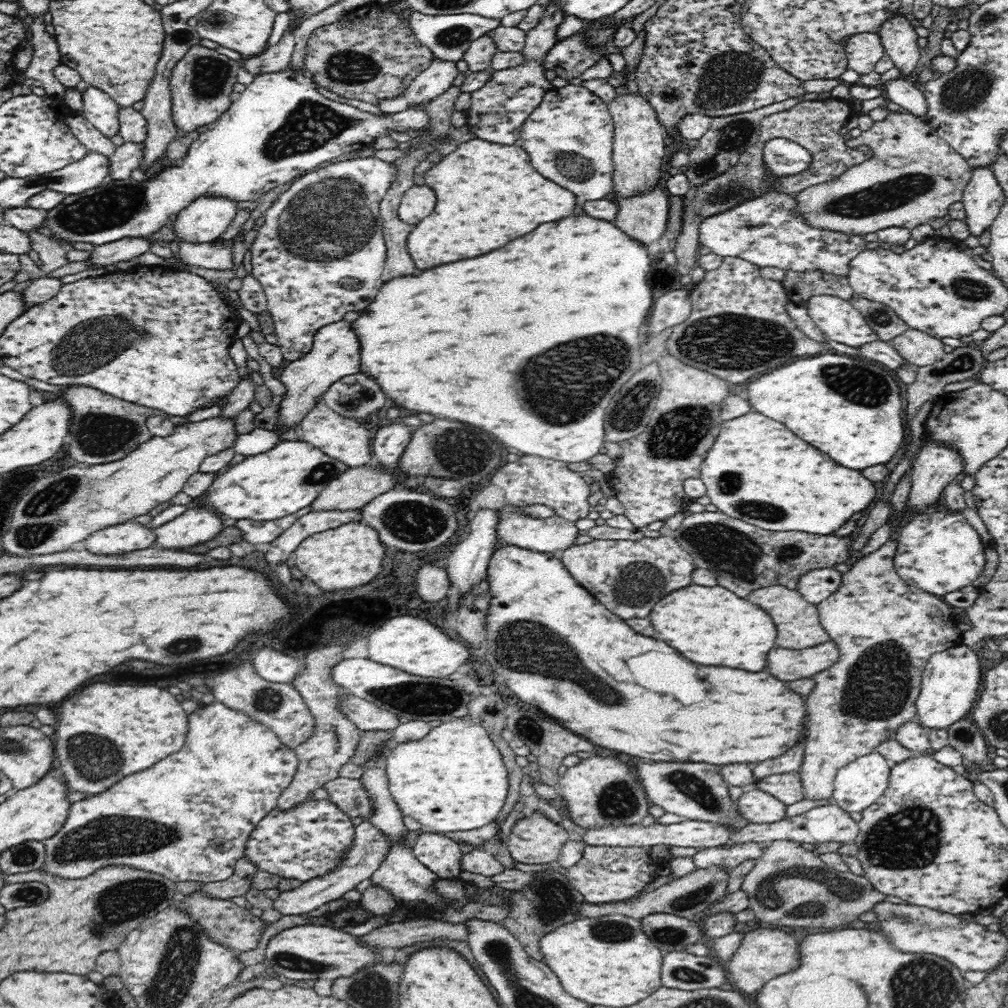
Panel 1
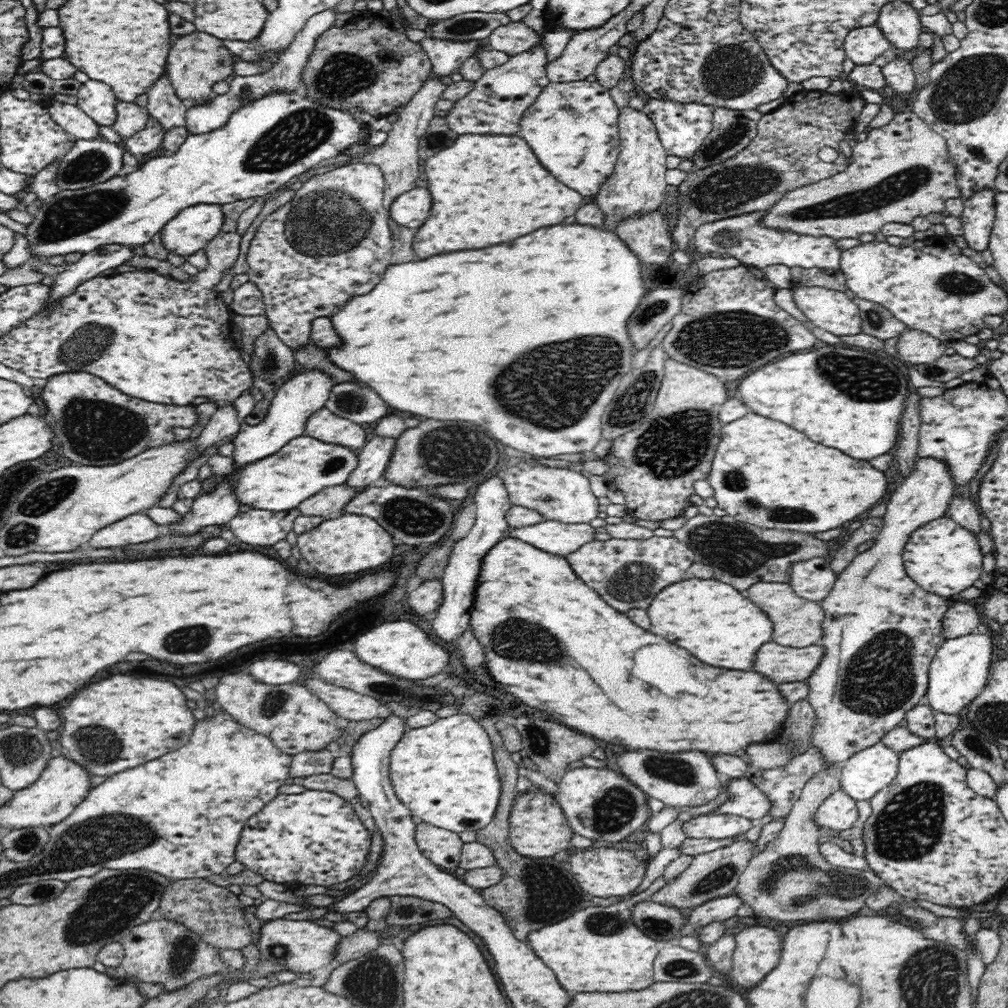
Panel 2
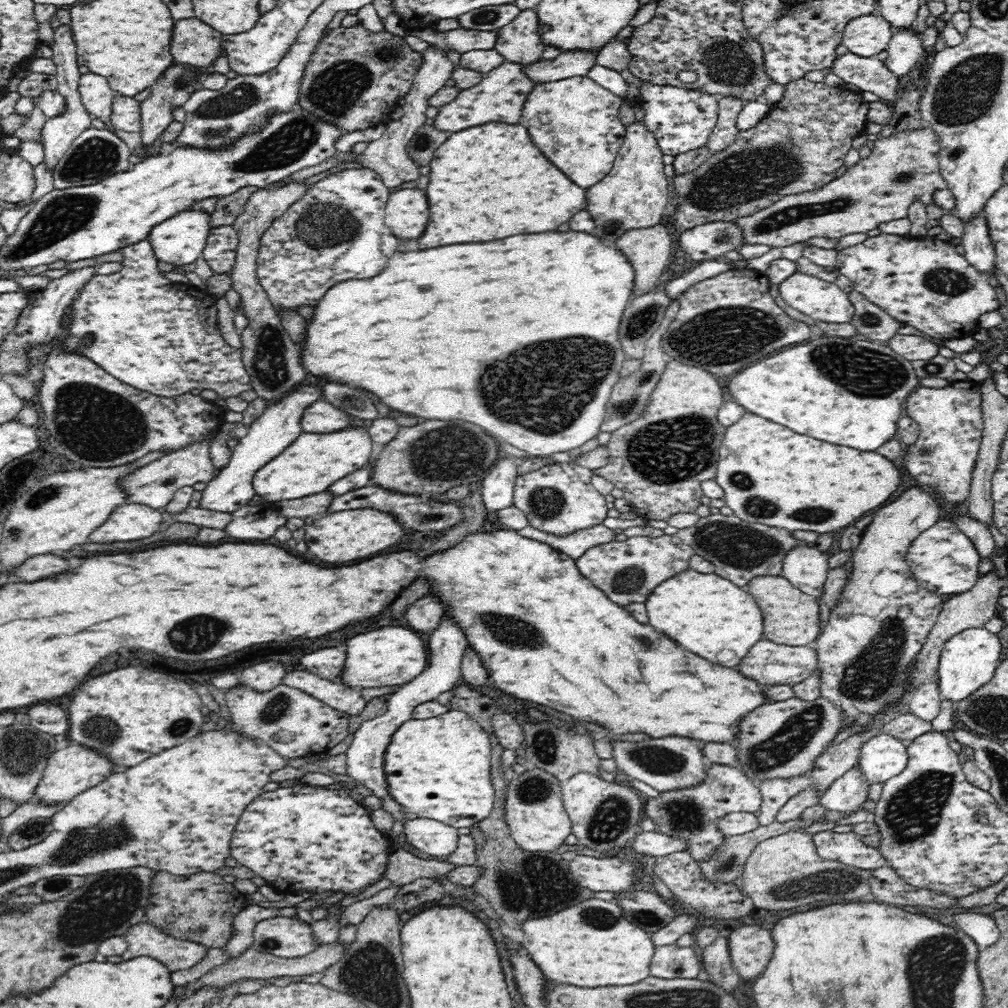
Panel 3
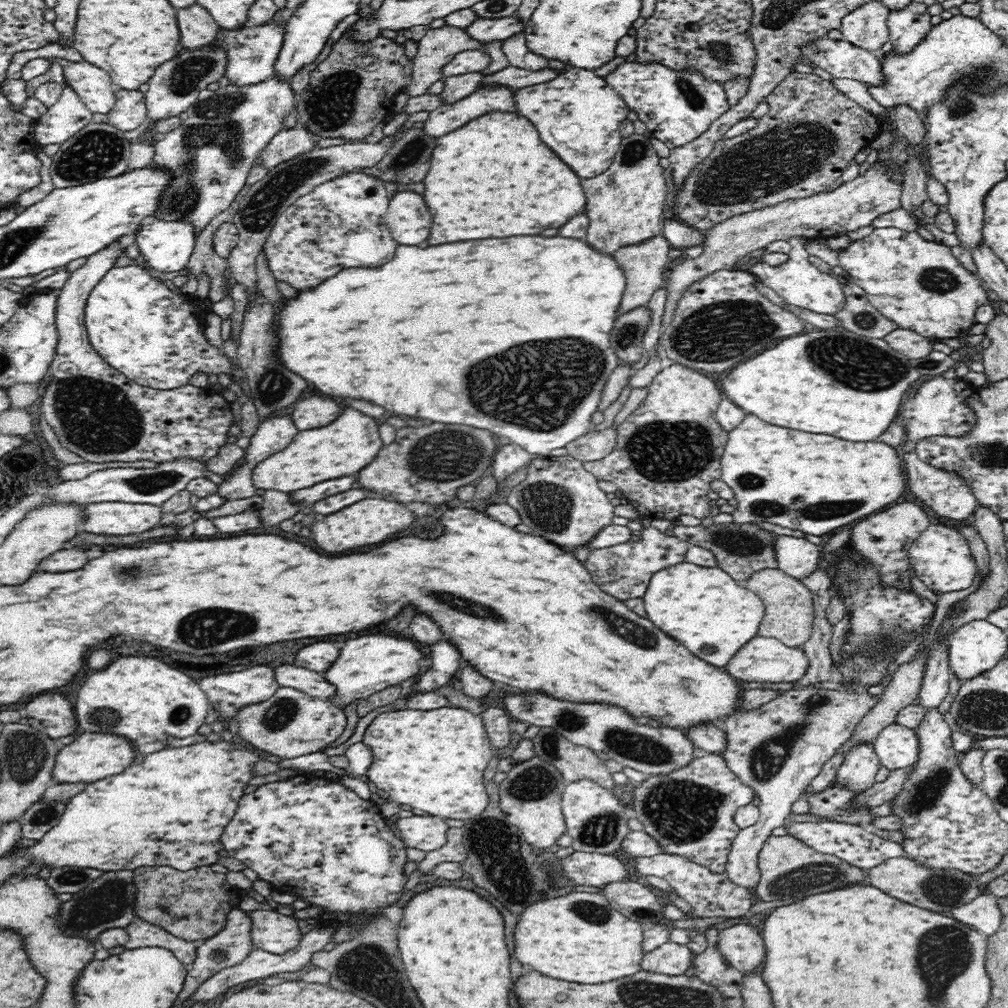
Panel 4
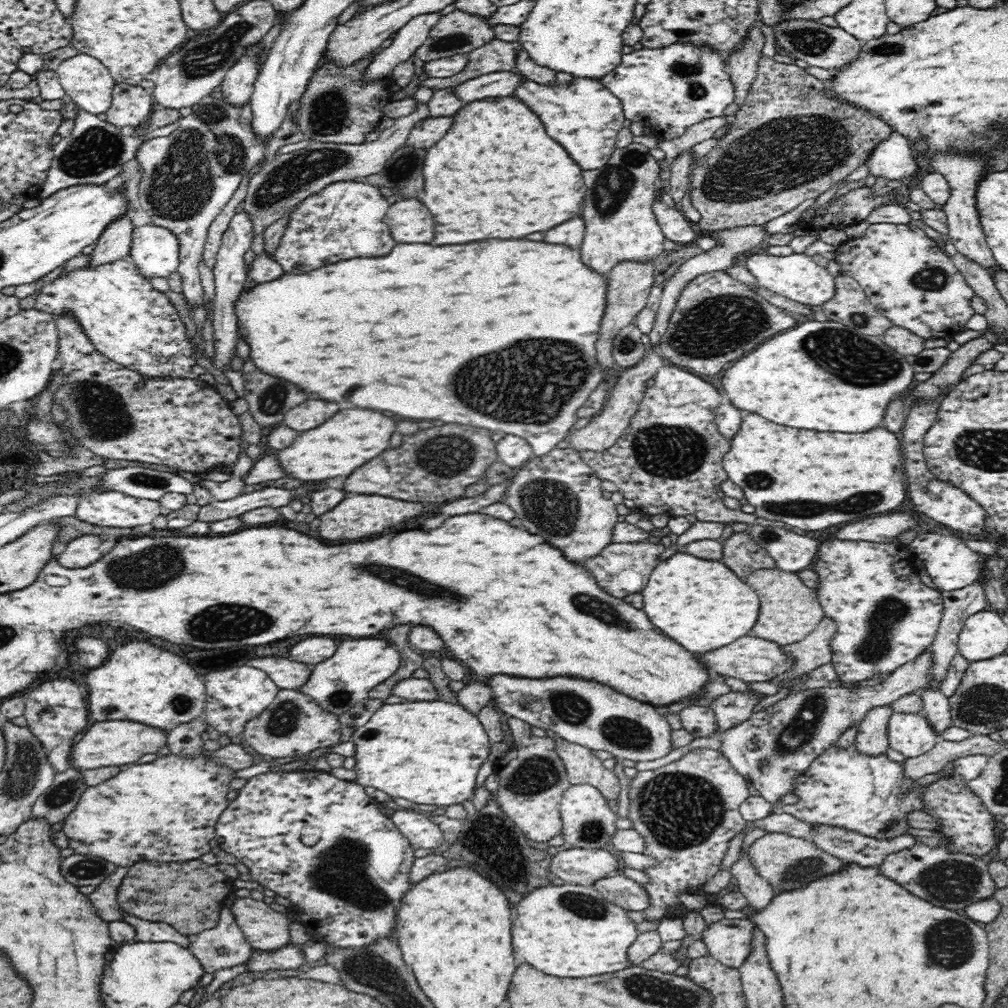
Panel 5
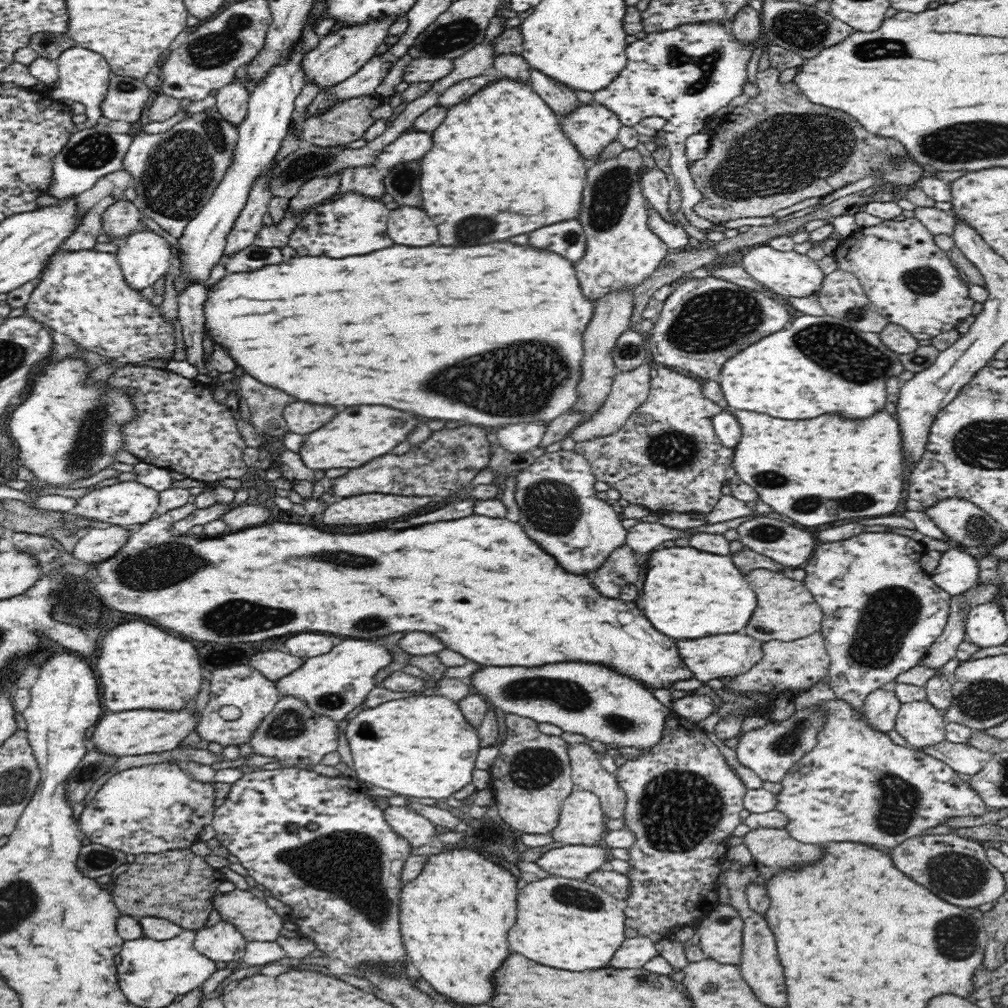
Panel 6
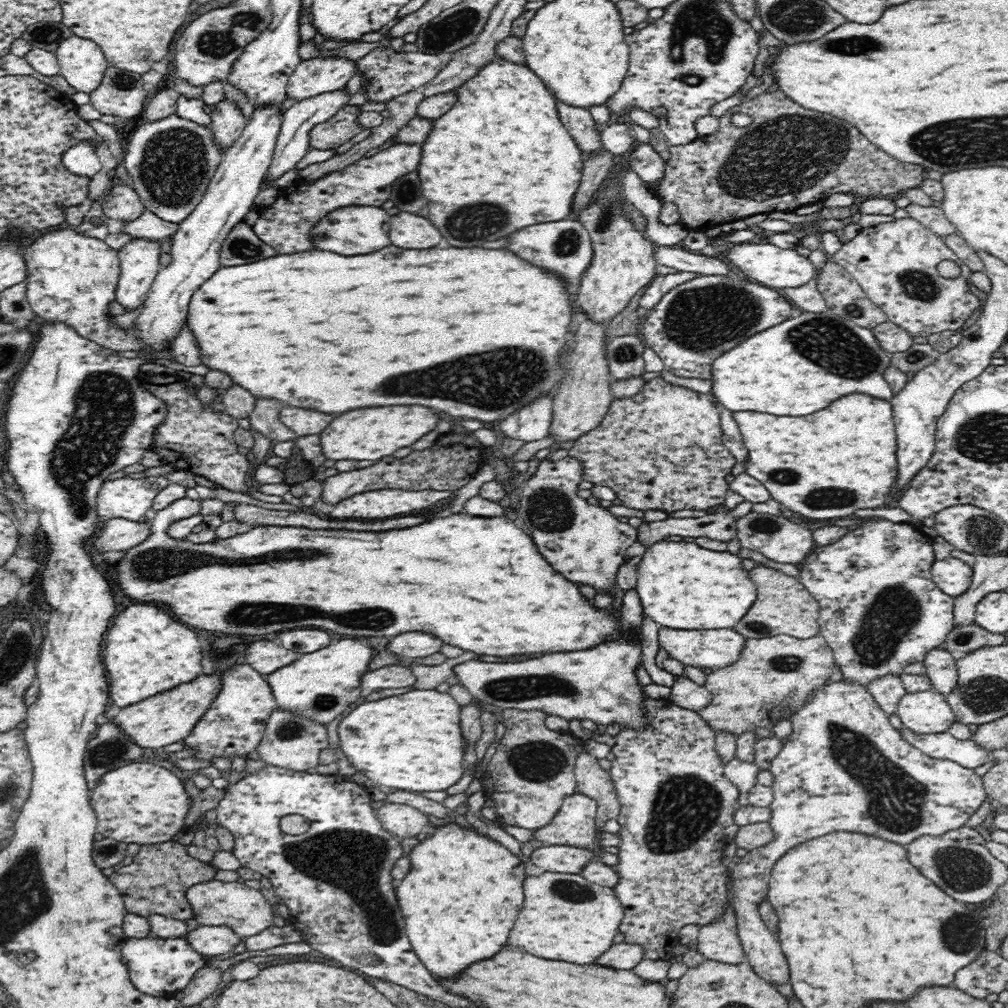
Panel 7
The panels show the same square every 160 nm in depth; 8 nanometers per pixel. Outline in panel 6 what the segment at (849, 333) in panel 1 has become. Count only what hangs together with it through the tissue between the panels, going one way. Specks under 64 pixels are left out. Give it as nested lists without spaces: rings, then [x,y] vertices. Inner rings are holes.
[[[757,239],[751,249],[742,256],[742,268],[782,300],[788,297],[804,298],[818,295],[825,277],[816,261],[810,259],[808,255],[799,254],[796,251],[778,251],[762,239]]]

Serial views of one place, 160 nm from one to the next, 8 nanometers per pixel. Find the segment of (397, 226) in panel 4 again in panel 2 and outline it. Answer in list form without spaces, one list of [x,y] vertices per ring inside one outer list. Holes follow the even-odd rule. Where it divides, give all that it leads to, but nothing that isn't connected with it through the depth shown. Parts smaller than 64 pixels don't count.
[[[414,187],[412,190],[398,196],[390,207],[389,215],[394,222],[406,228],[420,228],[430,214],[432,196],[424,187]]]

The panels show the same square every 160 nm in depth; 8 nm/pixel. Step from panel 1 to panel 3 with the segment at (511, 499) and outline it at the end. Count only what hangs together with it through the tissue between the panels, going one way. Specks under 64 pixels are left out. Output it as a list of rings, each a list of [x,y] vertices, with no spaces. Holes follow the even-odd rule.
[[[573,462],[550,464],[524,476],[517,474],[513,505],[524,512],[530,525],[556,536],[602,524],[608,508],[603,495],[590,483],[592,475],[592,471]]]

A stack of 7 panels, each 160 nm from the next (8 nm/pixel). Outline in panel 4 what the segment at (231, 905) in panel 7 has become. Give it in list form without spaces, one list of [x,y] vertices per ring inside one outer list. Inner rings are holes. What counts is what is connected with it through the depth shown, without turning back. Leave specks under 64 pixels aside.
[[[256,910],[249,912],[252,919],[252,928],[250,930],[250,940],[253,942],[255,949],[264,950],[269,954],[282,956],[290,952],[300,944],[302,932],[298,927],[297,920],[293,917],[283,916],[278,910],[266,912],[266,910]]]

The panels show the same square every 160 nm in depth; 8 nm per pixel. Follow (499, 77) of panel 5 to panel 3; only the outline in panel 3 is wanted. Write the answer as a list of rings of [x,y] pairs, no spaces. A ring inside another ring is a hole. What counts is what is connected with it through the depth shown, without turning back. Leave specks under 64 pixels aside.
[[[564,50],[552,60],[540,60],[526,68],[536,83],[586,76],[597,65],[598,50]]]

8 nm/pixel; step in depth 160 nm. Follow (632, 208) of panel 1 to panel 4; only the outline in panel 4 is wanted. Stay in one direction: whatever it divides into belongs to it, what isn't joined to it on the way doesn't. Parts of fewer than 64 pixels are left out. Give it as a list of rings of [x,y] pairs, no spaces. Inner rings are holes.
[[[657,233],[656,236],[652,236],[652,238],[644,240],[644,242],[638,242],[638,244],[620,246],[620,248],[616,249],[616,252],[613,252],[612,255],[627,276],[626,288],[623,294],[624,300],[619,306],[620,314],[646,305],[652,294],[666,285],[664,271],[675,254],[676,251],[672,248],[669,240],[664,238],[661,233]]]

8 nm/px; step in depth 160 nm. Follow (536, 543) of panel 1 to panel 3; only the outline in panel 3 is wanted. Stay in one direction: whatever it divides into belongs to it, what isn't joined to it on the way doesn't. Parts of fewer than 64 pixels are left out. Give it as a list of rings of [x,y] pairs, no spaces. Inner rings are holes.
[[[596,524],[590,528],[582,528],[570,534],[563,536],[556,536],[538,528],[528,525],[526,528],[518,530],[525,538],[532,538],[532,540],[540,540],[544,544],[550,544],[551,548],[560,551],[564,554],[570,555],[570,558],[580,558],[584,552],[590,548],[596,547],[600,544],[607,544],[617,539],[617,531],[607,528],[602,524]]]

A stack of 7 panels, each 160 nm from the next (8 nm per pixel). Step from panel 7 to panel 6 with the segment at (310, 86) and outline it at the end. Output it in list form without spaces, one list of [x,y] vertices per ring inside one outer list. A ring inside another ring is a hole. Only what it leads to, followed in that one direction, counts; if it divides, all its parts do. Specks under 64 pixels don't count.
[[[378,16],[368,22],[356,24],[356,26],[344,26],[320,36],[318,44],[304,56],[303,71],[307,73],[307,80],[316,82],[322,86],[334,86],[340,84],[352,74],[356,74],[366,62],[373,58],[378,50],[378,46],[385,42],[389,35],[388,28],[396,22],[400,16]]]

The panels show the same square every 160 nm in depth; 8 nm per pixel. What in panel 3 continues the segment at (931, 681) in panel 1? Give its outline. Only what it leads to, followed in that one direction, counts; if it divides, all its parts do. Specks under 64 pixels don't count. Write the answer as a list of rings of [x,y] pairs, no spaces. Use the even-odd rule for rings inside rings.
[[[984,627],[967,628],[949,638],[940,650],[940,660],[936,668],[940,698],[956,704],[986,686],[992,680],[1000,662],[998,660],[1000,650],[1002,650],[1002,644],[998,636]]]

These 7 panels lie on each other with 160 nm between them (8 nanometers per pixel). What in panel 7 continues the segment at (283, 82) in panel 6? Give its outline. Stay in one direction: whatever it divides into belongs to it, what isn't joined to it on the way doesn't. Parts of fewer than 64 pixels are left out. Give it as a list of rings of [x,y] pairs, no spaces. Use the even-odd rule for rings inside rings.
[[[260,104],[254,106],[252,116],[247,119],[244,130],[240,136],[234,140],[234,144],[223,152],[222,162],[218,165],[211,183],[208,185],[202,201],[185,218],[171,236],[170,256],[172,262],[167,267],[161,268],[156,275],[150,290],[148,291],[142,313],[137,316],[135,324],[137,324],[137,332],[139,332],[140,340],[149,346],[150,352],[164,351],[164,344],[168,346],[168,342],[172,344],[178,330],[182,328],[186,316],[188,316],[188,304],[192,294],[220,268],[220,251],[223,247],[225,238],[236,228],[237,224],[250,212],[251,207],[255,204],[255,198],[262,185],[262,178],[266,174],[273,158],[275,144],[282,126],[283,112],[280,108],[281,104]]]

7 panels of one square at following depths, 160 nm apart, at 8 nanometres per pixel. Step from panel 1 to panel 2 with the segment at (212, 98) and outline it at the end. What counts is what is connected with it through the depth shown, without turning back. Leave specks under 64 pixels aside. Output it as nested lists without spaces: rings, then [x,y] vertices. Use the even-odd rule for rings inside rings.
[[[194,31],[192,34],[178,37],[169,50],[166,75],[178,98],[190,100],[192,106],[205,105],[212,98],[212,86],[222,80],[228,81],[235,72],[235,56],[222,41],[204,32]]]

